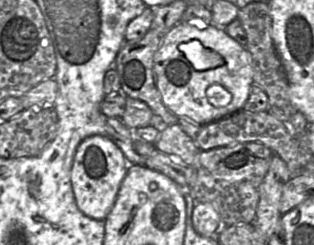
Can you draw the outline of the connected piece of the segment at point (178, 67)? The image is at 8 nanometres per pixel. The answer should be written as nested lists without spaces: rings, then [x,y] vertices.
[[[179,23],[170,29],[154,55],[154,77],[164,105],[177,117],[196,124],[208,124],[244,109],[254,84],[251,54],[231,38],[225,28],[207,24],[205,28]]]

